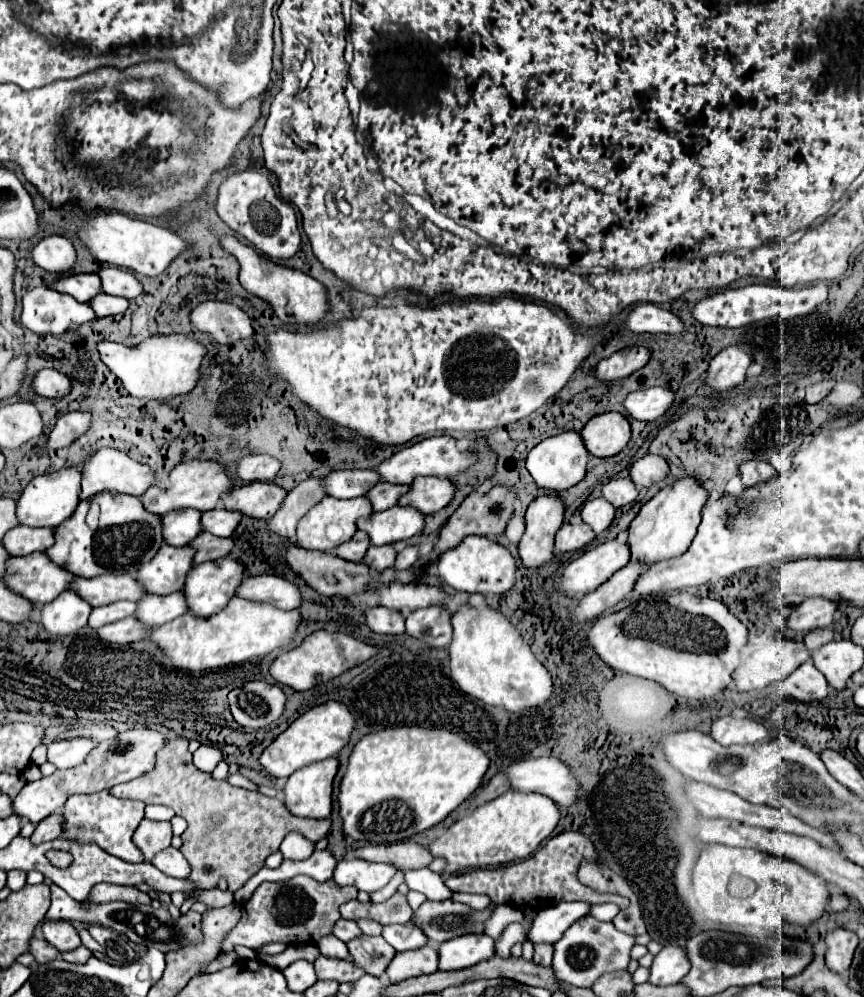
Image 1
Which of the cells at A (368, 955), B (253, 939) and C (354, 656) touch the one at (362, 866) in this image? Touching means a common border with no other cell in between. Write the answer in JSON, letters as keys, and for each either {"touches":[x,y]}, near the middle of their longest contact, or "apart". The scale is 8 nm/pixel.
{"A":"apart","B":{"touches":[344,885]},"C":"apart"}

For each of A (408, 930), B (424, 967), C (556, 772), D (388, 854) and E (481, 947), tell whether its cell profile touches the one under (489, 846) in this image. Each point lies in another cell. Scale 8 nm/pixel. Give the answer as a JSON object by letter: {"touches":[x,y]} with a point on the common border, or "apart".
{"A":"apart","B":"apart","C":{"touches":[540,793]},"D":{"touches":[430,851]},"E":"apart"}

